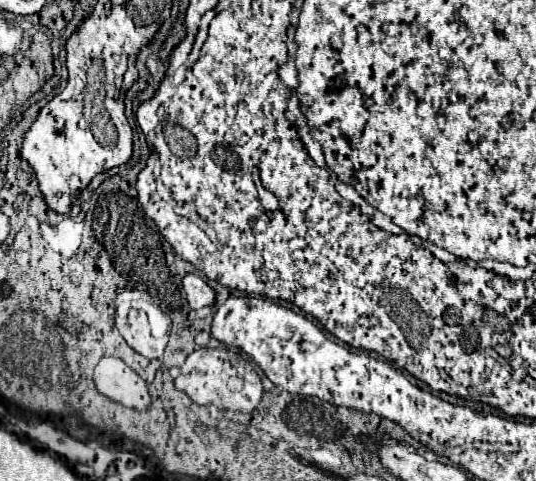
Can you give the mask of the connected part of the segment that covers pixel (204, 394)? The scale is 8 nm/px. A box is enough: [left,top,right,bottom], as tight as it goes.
[174,348,262,412]

